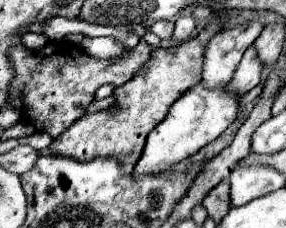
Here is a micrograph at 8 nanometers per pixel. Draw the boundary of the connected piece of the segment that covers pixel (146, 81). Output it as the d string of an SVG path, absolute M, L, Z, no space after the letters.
M215 16L213 24L207 26L199 36L173 48L153 48L149 64L145 64L145 68L141 68L141 72L137 72L133 80L125 82L121 88L115 88L113 94L117 98L117 112L103 110L81 116L57 140L51 142L49 150L55 156L73 156L73 160L93 160L95 156L117 156L117 160L121 160L121 172L125 172L125 176L133 172L133 166L143 152L147 134L159 122L165 120L171 104L201 80L203 52L209 38L215 32L219 32L219 26L221 20Z

